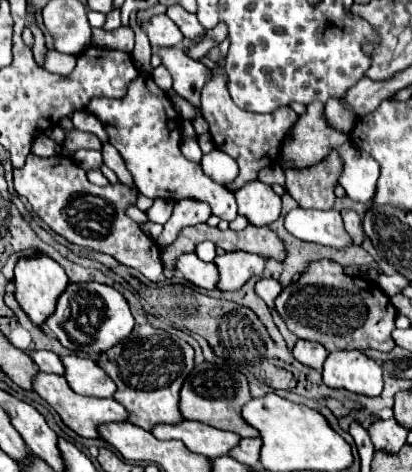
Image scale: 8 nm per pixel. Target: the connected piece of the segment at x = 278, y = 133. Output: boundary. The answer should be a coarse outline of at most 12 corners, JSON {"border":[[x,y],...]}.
{"border":[[215,79],[201,91],[215,147],[239,165],[233,193],[277,163],[291,107],[239,109]]}

